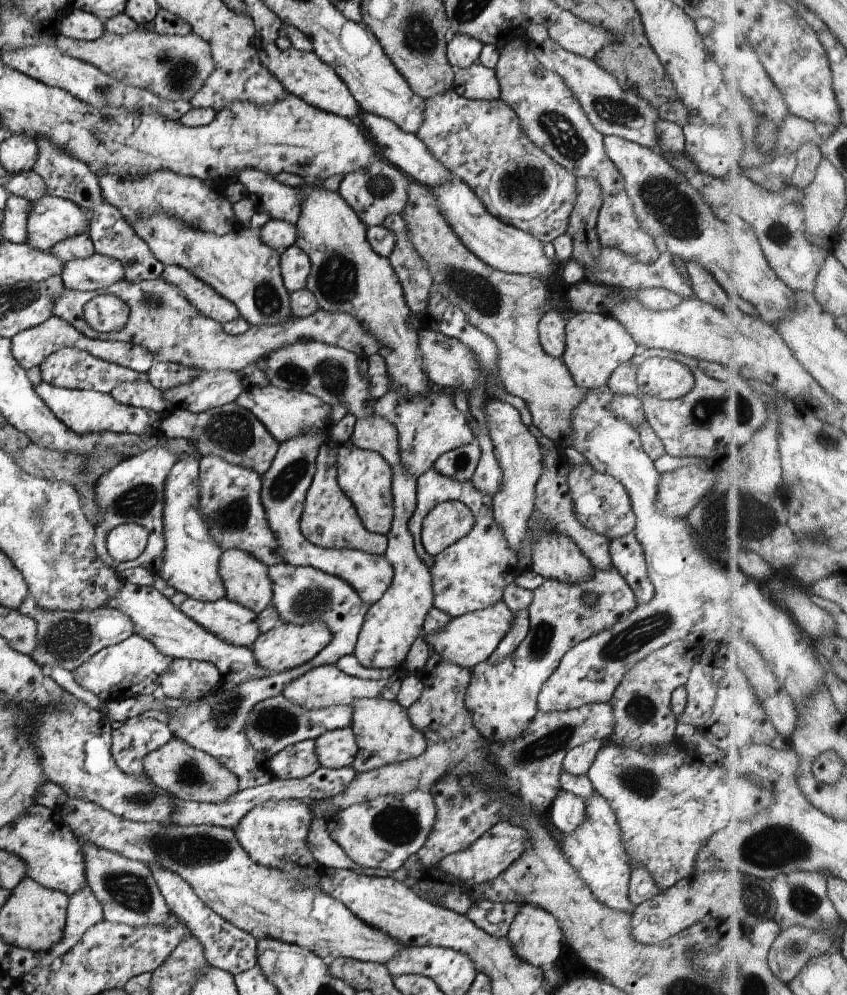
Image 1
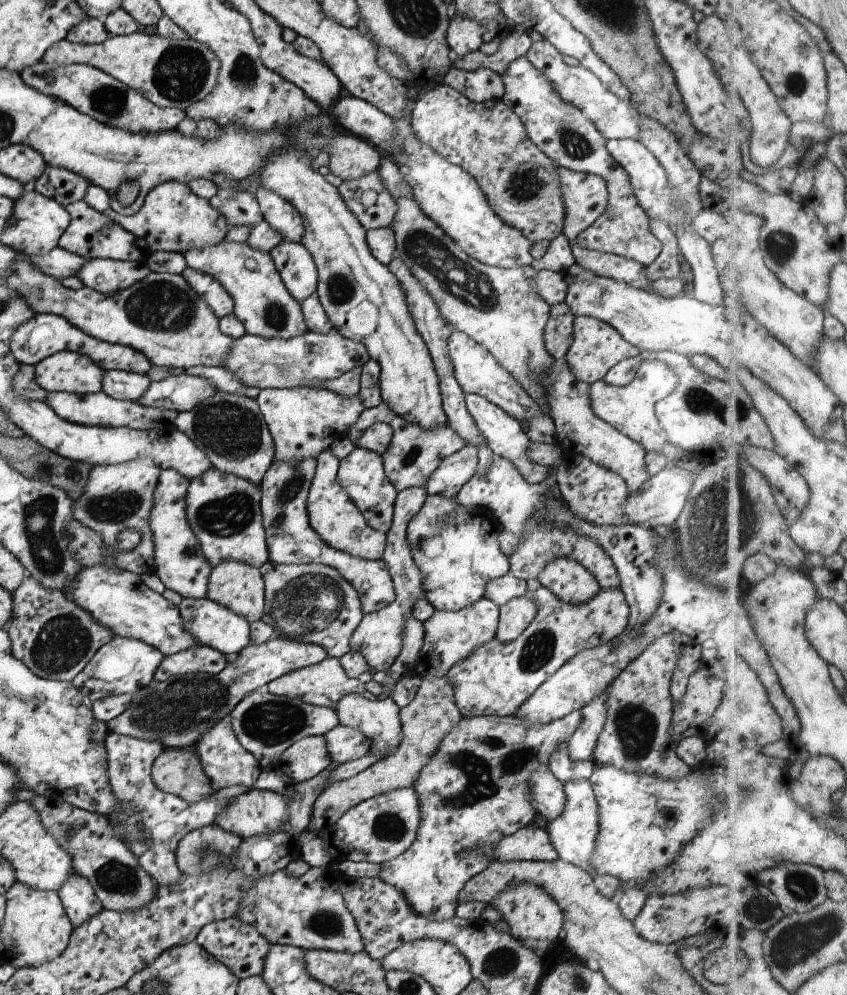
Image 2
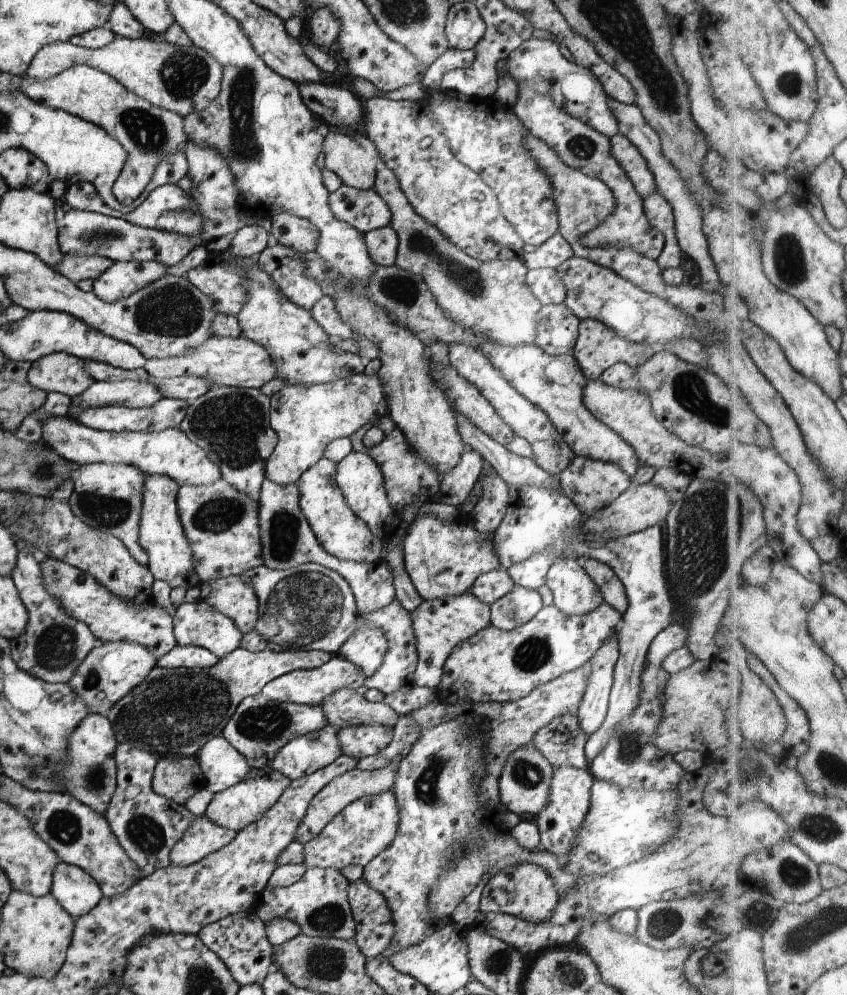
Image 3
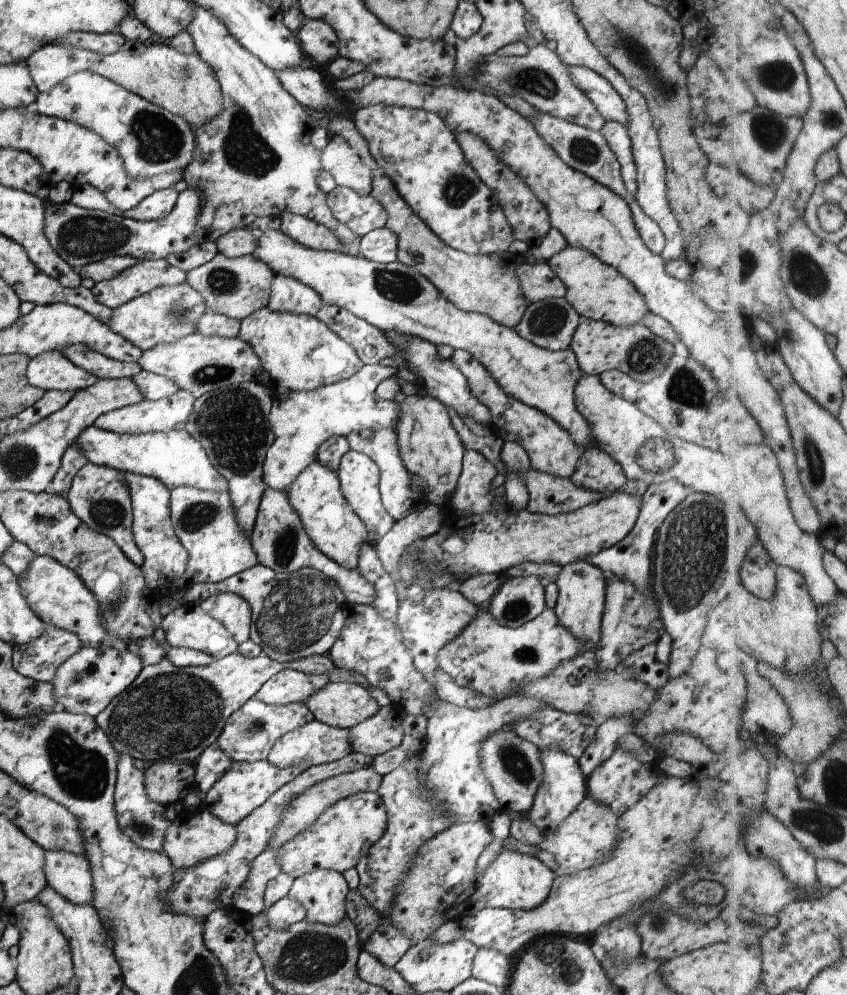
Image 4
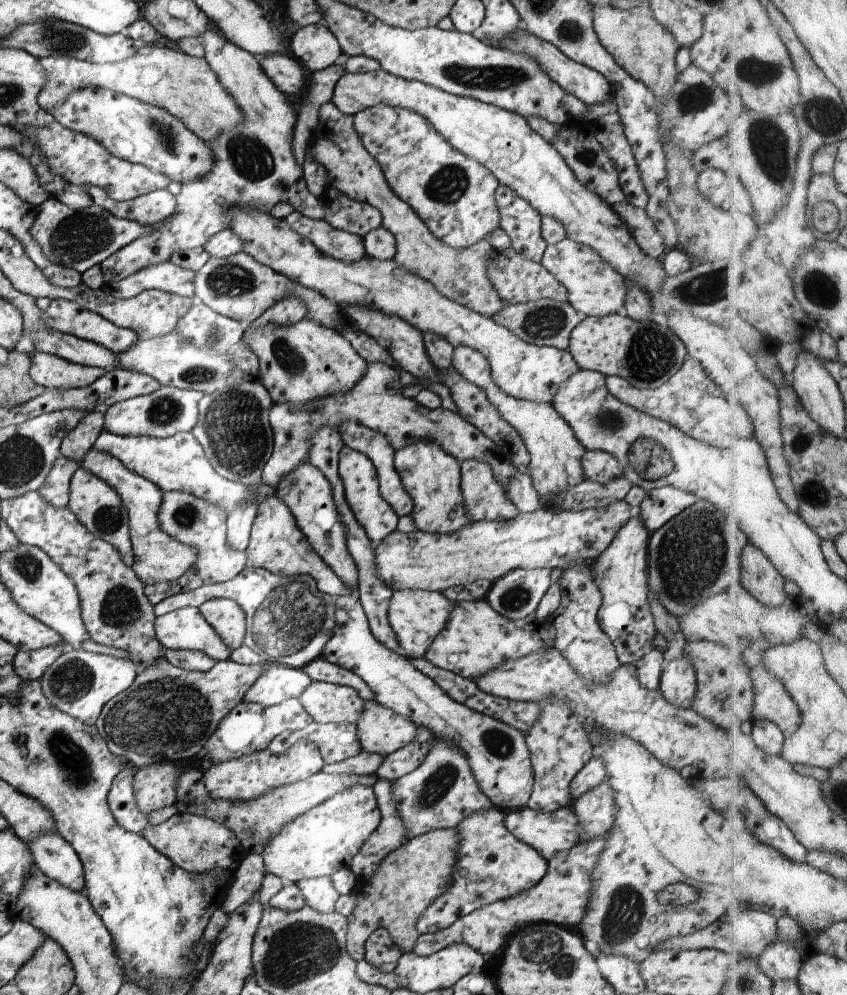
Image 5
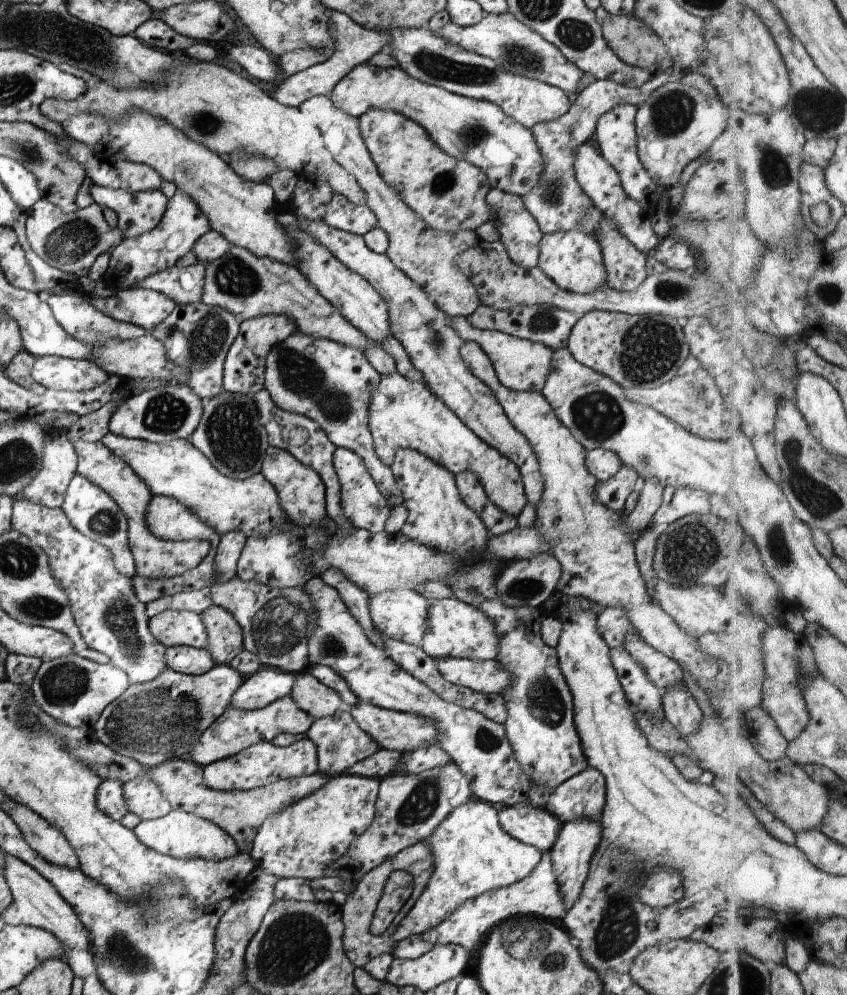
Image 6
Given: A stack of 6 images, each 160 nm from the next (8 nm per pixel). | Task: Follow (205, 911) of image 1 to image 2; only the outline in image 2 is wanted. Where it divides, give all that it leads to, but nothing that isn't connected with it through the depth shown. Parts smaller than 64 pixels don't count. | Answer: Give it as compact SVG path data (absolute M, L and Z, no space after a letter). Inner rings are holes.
M112 733L104 743L107 750L107 775L113 796L119 803L119 807L107 818L121 827L122 841L136 855L140 866L156 884L174 884L181 873L175 859L179 840L194 829L212 825L232 798L220 801L202 799L190 804L172 793L163 793L151 777L153 762L164 748L159 741L140 740ZM236 916L205 924L195 941L216 960L225 964L239 979L261 976L264 970L264 959L272 946L254 925Z

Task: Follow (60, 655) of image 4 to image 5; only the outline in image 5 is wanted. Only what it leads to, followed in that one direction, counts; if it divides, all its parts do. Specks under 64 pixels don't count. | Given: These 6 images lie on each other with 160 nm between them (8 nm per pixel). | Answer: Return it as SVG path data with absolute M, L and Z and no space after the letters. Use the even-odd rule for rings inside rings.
M67 645L41 648L35 651L18 651L13 658L13 667L23 680L40 680L44 671L67 649Z

